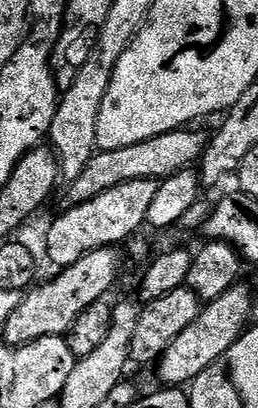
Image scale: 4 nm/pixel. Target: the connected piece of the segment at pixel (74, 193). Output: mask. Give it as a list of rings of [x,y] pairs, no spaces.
[[[193,127],[173,128],[168,134],[156,134],[156,138],[148,138],[144,142],[136,142],[136,146],[124,146],[120,150],[97,151],[84,166],[80,178],[69,181],[66,192],[66,208],[75,208],[84,202],[92,202],[92,198],[100,198],[108,190],[116,186],[124,186],[124,182],[137,180],[157,180],[176,174],[185,168],[194,168],[201,161],[202,152],[206,149],[207,133],[193,132]]]

